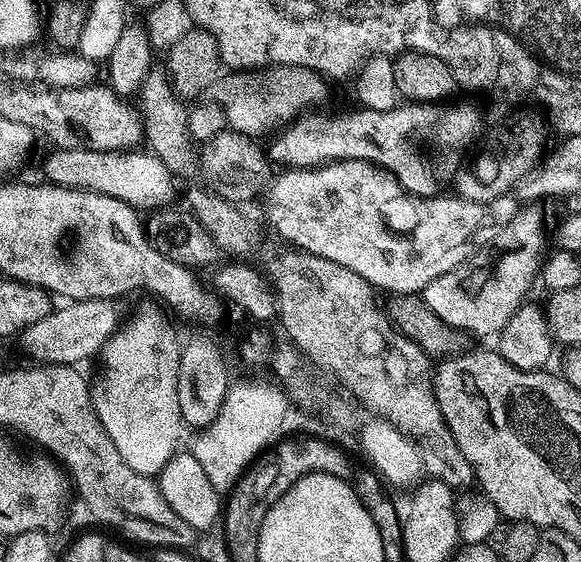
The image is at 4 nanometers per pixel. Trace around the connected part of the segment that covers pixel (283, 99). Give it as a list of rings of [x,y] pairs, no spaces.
[[[272,65],[270,68],[231,70],[220,73],[216,80],[206,88],[203,98],[206,103],[215,103],[226,115],[228,127],[243,135],[257,136],[257,133],[280,124],[292,121],[302,110],[308,109],[311,102],[321,99],[327,86],[324,77],[303,67],[281,67]]]

